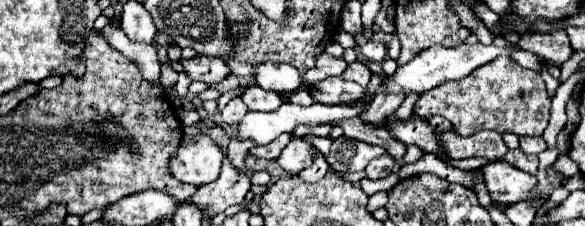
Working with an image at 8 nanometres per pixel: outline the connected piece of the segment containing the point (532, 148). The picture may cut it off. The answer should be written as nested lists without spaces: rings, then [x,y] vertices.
[[[521,138],[519,142],[521,142],[521,150],[527,154],[539,154],[547,148],[543,138]]]

